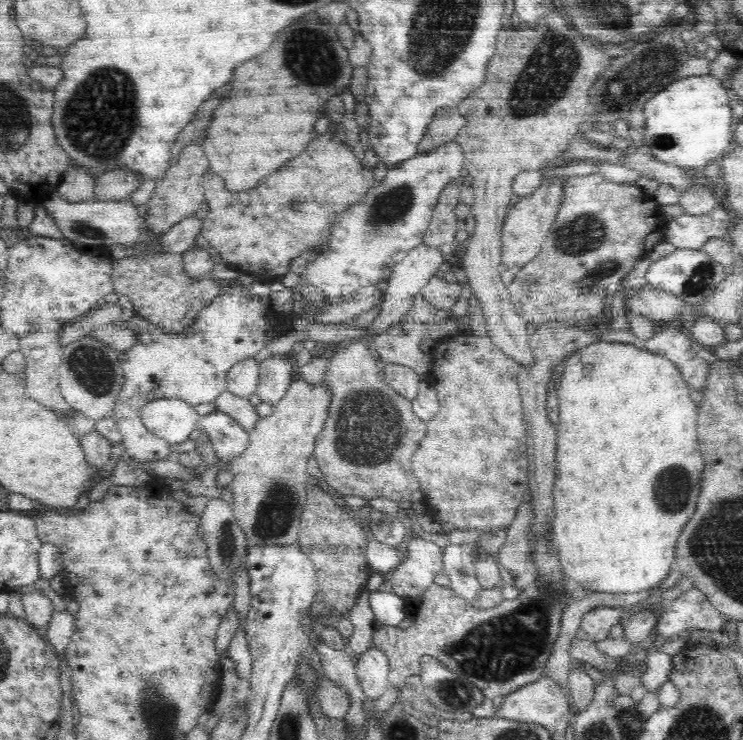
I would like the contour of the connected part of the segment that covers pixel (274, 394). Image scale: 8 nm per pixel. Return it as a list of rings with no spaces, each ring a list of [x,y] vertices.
[[[271,355],[259,365],[257,395],[267,403],[274,404],[282,400],[295,379],[295,374],[292,374],[292,364],[288,362],[287,355]]]

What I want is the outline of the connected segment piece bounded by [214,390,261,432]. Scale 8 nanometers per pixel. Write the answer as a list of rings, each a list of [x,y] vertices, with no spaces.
[[[224,390],[215,400],[218,411],[225,412],[238,424],[241,424],[248,432],[254,430],[260,415],[256,413],[255,406],[247,398],[234,396],[229,390]]]

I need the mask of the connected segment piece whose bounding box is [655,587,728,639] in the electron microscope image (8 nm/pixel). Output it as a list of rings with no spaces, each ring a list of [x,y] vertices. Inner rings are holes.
[[[691,587],[662,608],[655,626],[656,634],[669,639],[691,630],[721,631],[727,618],[710,604],[701,590]]]

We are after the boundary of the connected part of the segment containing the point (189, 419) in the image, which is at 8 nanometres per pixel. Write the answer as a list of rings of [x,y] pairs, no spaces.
[[[178,398],[152,400],[139,411],[139,423],[172,446],[191,438],[200,417],[193,405]]]

